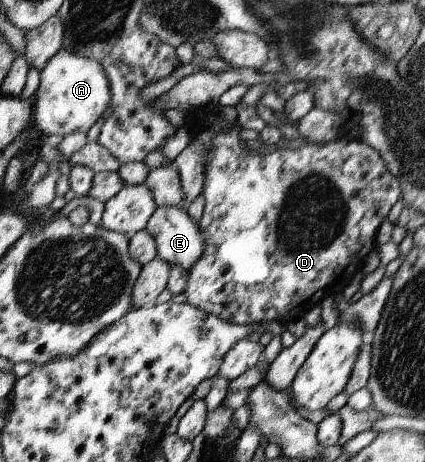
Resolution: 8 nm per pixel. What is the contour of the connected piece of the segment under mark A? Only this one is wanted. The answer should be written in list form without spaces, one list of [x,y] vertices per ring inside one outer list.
[[[59,50],[45,71],[42,71],[41,86],[34,96],[35,123],[45,136],[69,136],[75,132],[87,132],[109,109],[111,86],[101,64],[93,59]]]

